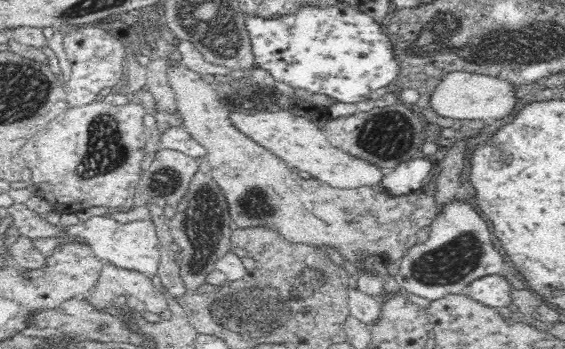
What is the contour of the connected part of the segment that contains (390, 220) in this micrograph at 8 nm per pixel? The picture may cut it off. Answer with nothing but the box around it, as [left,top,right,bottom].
[167,62,438,275]

